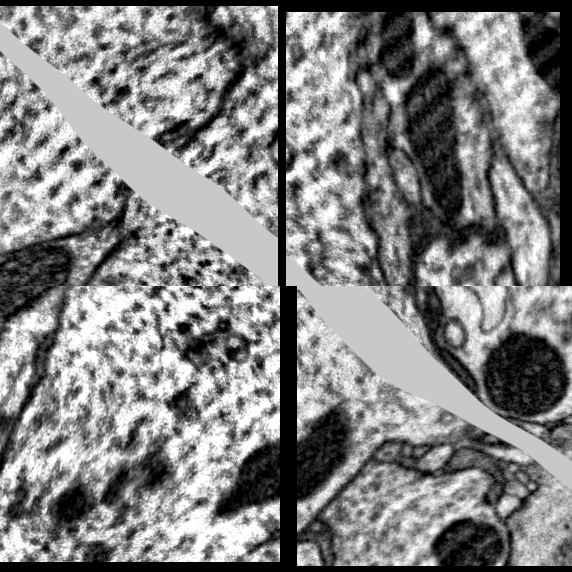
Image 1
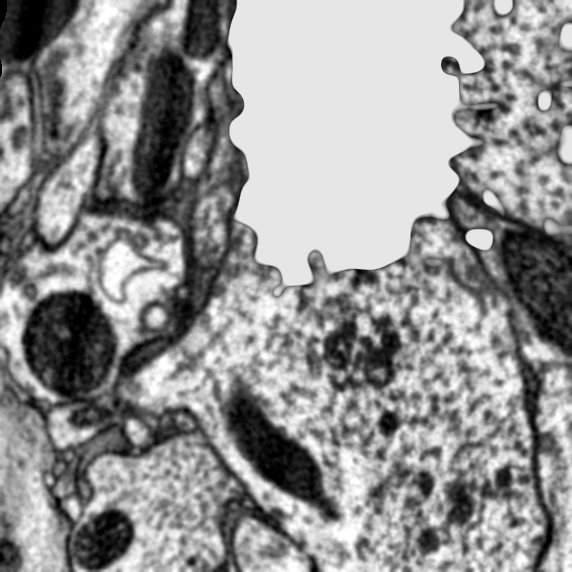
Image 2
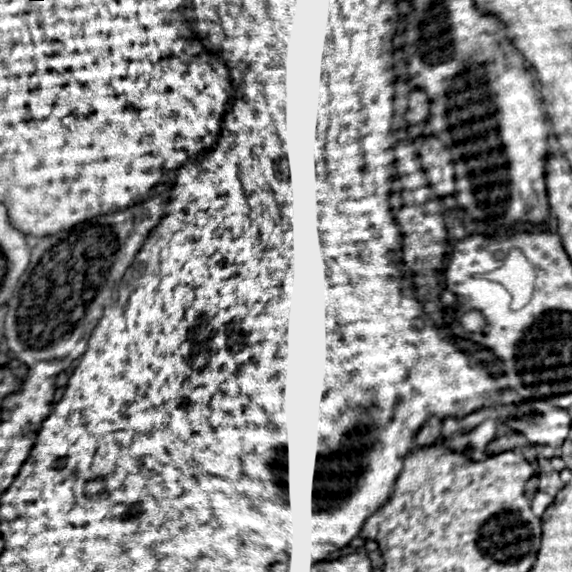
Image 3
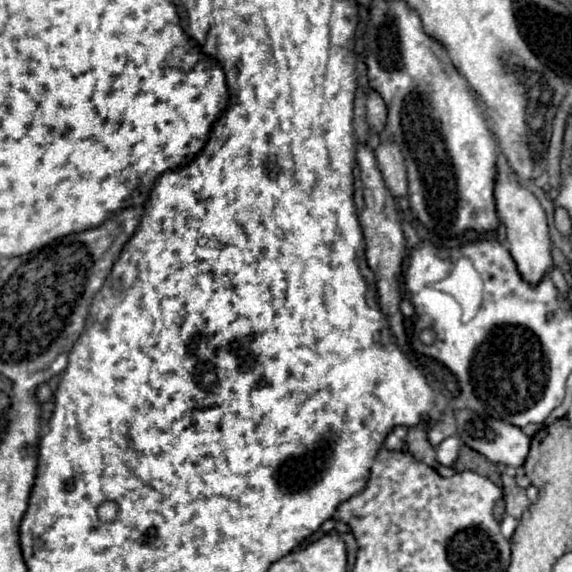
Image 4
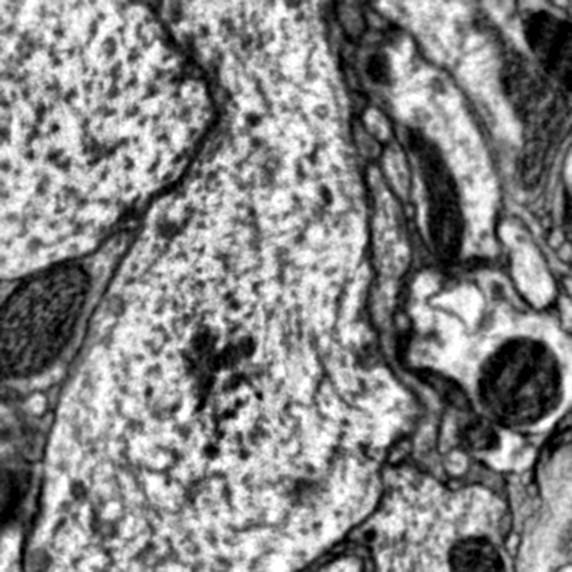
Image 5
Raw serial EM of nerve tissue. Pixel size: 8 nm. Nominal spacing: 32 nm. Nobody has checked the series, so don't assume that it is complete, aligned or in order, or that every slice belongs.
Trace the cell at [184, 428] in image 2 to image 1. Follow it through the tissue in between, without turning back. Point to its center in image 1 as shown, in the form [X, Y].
[388, 452]

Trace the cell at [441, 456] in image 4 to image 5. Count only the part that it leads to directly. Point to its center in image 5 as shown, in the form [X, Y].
[457, 463]

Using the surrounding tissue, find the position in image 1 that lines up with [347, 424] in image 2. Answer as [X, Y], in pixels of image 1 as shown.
[223, 411]

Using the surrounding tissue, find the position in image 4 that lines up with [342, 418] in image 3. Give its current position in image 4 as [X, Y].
[318, 422]

